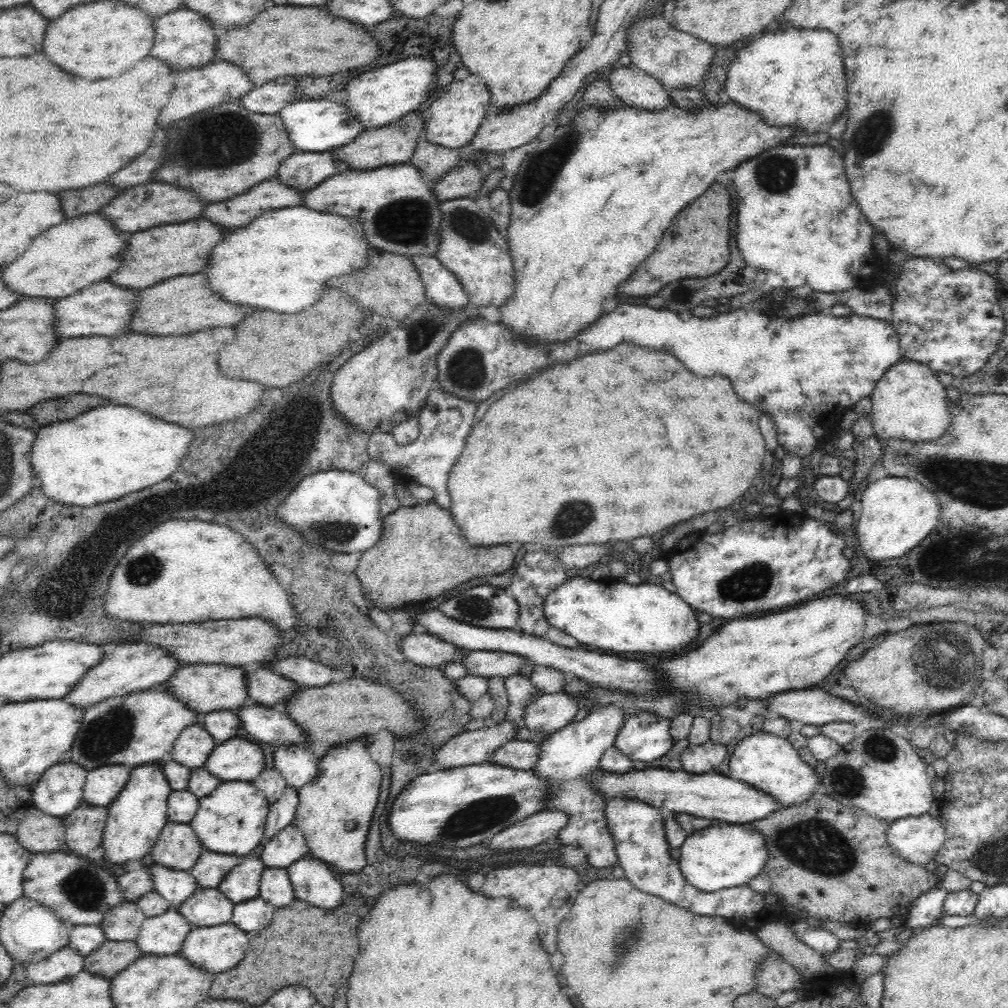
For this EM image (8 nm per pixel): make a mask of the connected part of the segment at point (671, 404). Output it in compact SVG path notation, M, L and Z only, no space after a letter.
M618 344L614 350L604 354L590 354L586 358L574 360L570 364L554 366L544 376L536 376L522 384L522 388L514 388L506 392L500 400L496 400L482 420L469 432L464 452L460 454L448 477L448 492L452 499L450 512L456 524L462 528L462 534L470 545L491 547L510 545L514 542L527 544L530 547L555 549L570 547L572 544L606 544L612 540L632 540L640 536L652 536L666 526L676 522L696 518L698 514L676 514L680 508L688 508L688 512L710 512L716 508L730 506L738 496L742 496L748 488L756 472L762 468L762 460L766 456L766 442L758 430L758 410L750 404L742 402L730 382L724 376L714 378L698 378L684 368L680 360L676 360L670 352L656 352L638 348L634 344Z

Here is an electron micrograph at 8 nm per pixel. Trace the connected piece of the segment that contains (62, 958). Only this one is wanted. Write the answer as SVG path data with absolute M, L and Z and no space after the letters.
M64 947L45 959L24 965L29 984L57 984L76 976L83 970L83 956L69 947Z

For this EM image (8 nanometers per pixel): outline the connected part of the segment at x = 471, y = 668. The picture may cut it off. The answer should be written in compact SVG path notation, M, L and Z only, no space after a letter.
M464 651L462 665L466 667L468 675L475 677L492 678L492 676L504 676L504 678L518 675L518 670L527 660L520 655L504 652L488 651Z

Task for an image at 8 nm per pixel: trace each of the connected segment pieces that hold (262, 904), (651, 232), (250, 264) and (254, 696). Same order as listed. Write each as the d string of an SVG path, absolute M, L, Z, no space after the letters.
M258 895L246 902L234 904L231 923L245 933L256 932L270 924L275 909L275 906Z
M727 100L727 104L714 107L706 102L706 106L695 111L688 111L670 103L661 111L646 111L644 109L635 109L626 105L621 109L613 111L600 111L596 107L584 109L574 118L569 120L568 124L560 125L554 130L554 135L546 140L540 141L538 146L532 150L519 166L515 174L513 187L510 189L509 197L511 200L511 221L508 226L508 246L510 246L510 255L514 260L514 269L516 272L516 292L506 306L500 307L500 318L502 324L510 325L512 329L526 330L522 332L524 336L530 336L532 340L538 340L542 344L550 342L566 342L574 338L582 328L592 324L602 315L604 302L612 297L618 291L618 284L628 280L630 274L654 252L656 244L662 240L666 228L669 228L672 219L683 211L692 200L696 200L700 195L716 183L716 174L734 170L738 164L772 148L780 145L786 138L794 136L794 131L790 128L774 128L766 126L766 122L758 116L758 113L749 111L745 108L736 106L736 103Z
M304 205L281 208L277 211L263 212L247 224L246 228L230 230L230 236L226 236L211 250L210 263L207 264L204 273L214 293L220 294L228 302L276 310L282 314L294 314L316 304L326 282L332 276L336 278L353 272L358 274L365 269L370 262L370 251L373 250L369 244L362 227L352 224L344 216L310 210Z
M268 668L244 670L244 683L249 703L272 708L279 708L279 703L299 688L294 681L280 677Z

